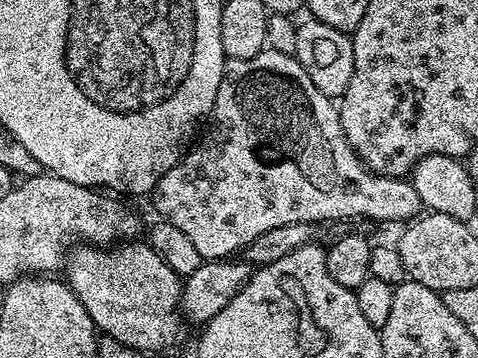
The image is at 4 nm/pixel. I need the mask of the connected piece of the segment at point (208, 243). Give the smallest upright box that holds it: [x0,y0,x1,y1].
[150,48,421,260]

